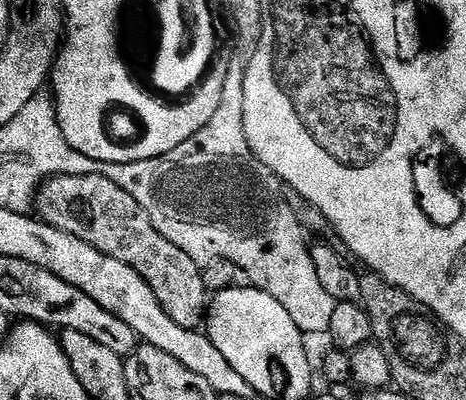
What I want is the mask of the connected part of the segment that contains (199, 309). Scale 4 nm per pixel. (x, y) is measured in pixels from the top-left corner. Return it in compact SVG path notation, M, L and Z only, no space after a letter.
M62 174L48 178L40 186L33 206L39 209L38 217L53 228L69 232L69 236L77 236L77 240L85 240L85 244L93 244L97 252L105 252L105 256L113 256L113 260L121 260L121 264L129 264L129 268L153 288L153 296L157 296L169 320L186 330L199 330L204 325L209 293L200 263L185 256L177 244L165 240L165 236L153 228L149 212L145 212L124 188L113 184L113 180L96 174Z

